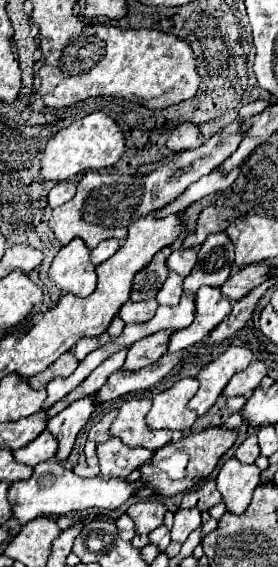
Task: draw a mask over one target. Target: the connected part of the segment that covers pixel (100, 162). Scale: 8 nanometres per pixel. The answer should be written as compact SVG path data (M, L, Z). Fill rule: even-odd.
M94 112L90 116L84 116L82 120L72 122L70 126L66 126L64 130L60 130L56 136L48 140L42 156L40 176L42 180L62 182L84 170L108 168L116 164L122 154L124 154L124 134L120 132L118 124L104 112Z

